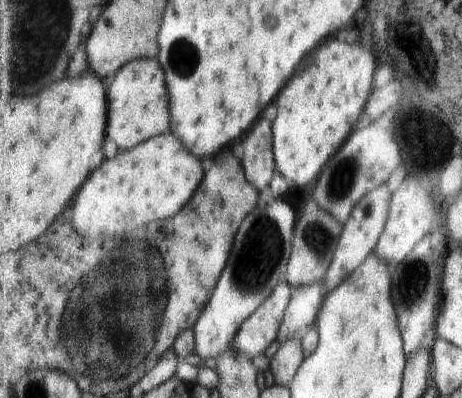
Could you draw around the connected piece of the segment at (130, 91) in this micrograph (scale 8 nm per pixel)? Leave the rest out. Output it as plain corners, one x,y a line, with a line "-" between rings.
138,58
121,69
110,87
109,102
112,107
109,137
115,139
123,149
133,149
147,139
173,131
171,93
167,87
165,69
157,58

